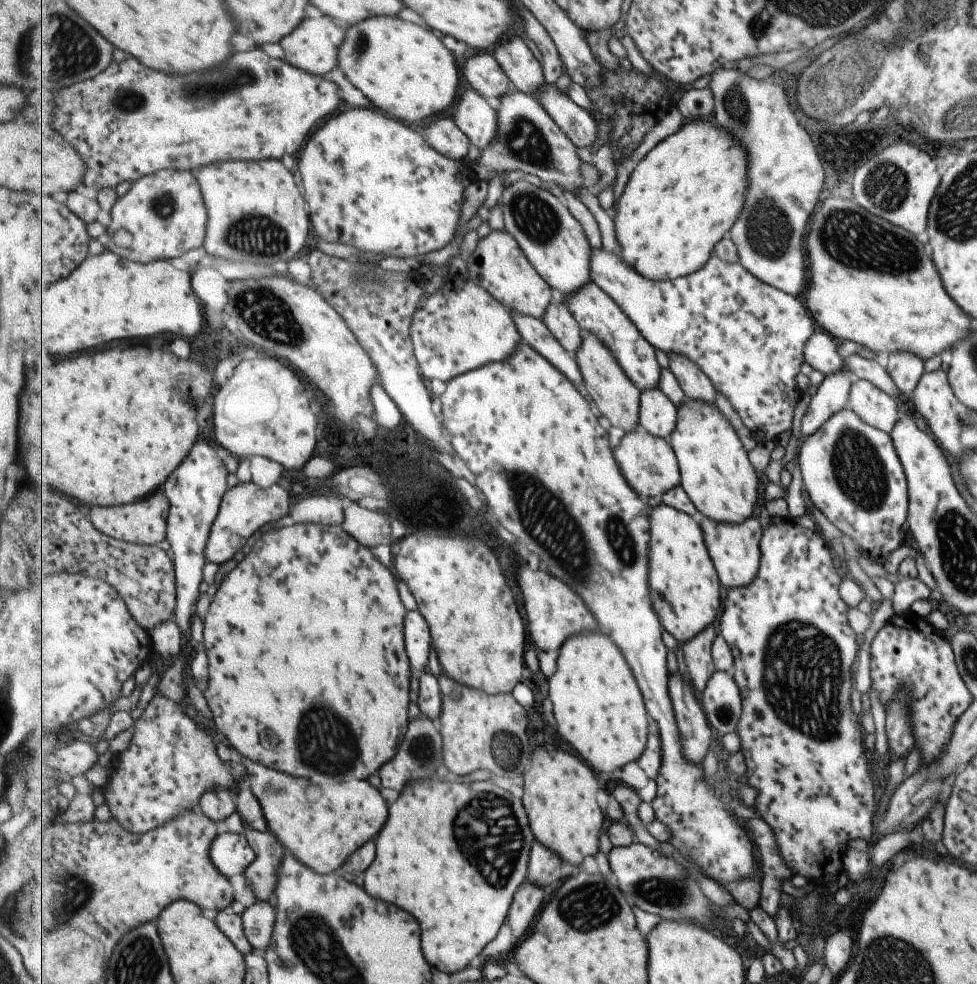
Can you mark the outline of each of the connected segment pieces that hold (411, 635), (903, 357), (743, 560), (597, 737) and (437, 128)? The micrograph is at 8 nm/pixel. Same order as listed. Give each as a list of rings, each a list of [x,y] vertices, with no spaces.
[[[419,610],[407,614],[407,652],[414,672],[422,673],[431,658],[431,628]]]
[[[907,351],[890,352],[884,369],[906,400],[923,372],[922,358]]]
[[[708,516],[699,518],[702,529],[706,533],[707,548],[718,568],[720,579],[723,581],[725,590],[731,587],[747,586],[758,576],[759,567],[762,562],[762,534],[757,518],[749,517],[739,524],[724,523]]]
[[[588,632],[567,640],[567,644],[561,647],[559,670],[553,678],[549,678],[549,686],[549,696],[555,704],[557,730],[595,771],[613,772],[641,758],[650,736],[646,700],[624,652],[608,634]]]
[[[451,117],[431,121],[430,125],[424,126],[421,134],[434,149],[439,151],[439,154],[447,155],[458,161],[467,158],[469,144],[472,144],[469,137]]]

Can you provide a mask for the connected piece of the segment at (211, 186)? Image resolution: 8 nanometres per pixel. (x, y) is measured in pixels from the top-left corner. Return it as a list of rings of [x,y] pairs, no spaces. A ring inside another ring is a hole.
[[[281,160],[211,163],[198,170],[197,178],[210,216],[204,242],[205,252],[221,256],[223,246],[225,256],[233,260],[237,250],[271,266],[293,260],[305,248],[312,223],[307,212],[307,200],[295,184],[293,174]]]

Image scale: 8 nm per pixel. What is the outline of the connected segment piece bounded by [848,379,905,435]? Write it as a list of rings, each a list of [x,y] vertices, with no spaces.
[[[865,379],[852,381],[848,400],[851,410],[856,412],[863,422],[888,435],[899,415],[905,410],[893,397]]]

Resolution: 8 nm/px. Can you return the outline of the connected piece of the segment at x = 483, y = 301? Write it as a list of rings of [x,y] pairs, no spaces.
[[[454,273],[418,308],[411,336],[423,374],[429,380],[442,380],[446,384],[466,372],[505,360],[523,343],[511,310],[482,285]]]

